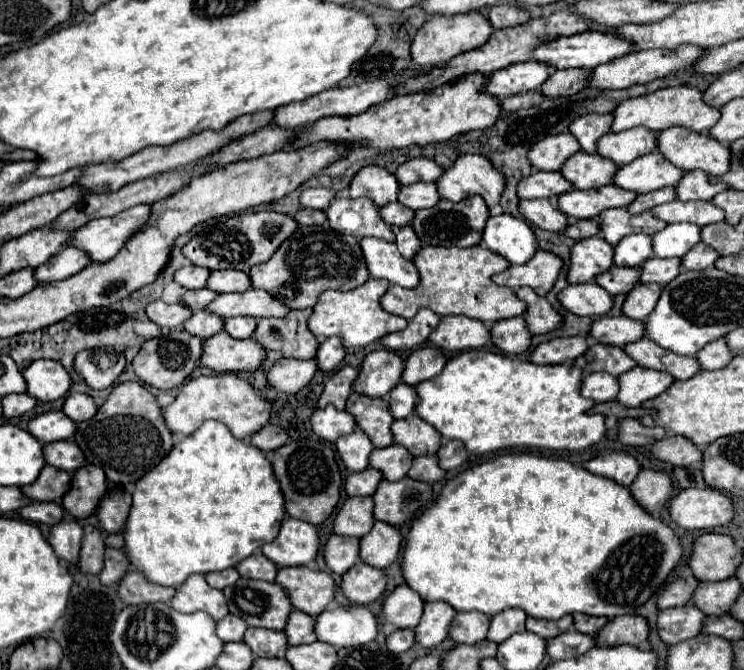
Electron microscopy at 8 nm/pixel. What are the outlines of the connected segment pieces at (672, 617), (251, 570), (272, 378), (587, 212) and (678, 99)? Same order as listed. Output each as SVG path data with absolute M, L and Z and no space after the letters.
M693 604L661 610L659 620L657 620L659 636L669 646L683 642L683 640L691 640L701 634L701 630L705 626L705 618L707 618L705 612L701 612Z
M255 552L253 556L249 556L249 560L243 560L241 564L237 564L237 570L243 578L255 578L255 580L267 580L273 582L275 580L275 564L265 558L261 552Z
M281 358L271 370L269 370L269 382L279 390L293 394L307 386L317 372L315 358L309 360L295 360L295 358Z
M615 184L601 186L599 190L569 190L559 196L557 206L569 218L597 218L607 208L629 206L637 198L637 192L623 190Z
M693 86L661 88L661 90L655 90L655 92L645 94L645 96L629 98L615 108L613 116L615 116L615 120L613 120L611 132L629 130L629 128L635 128L635 126L645 126L645 128L655 130L655 132L667 130L671 126L685 126L685 128L691 128L693 132L709 132L715 126L715 122L721 118L719 110L705 104L703 102L703 92L693 88Z

